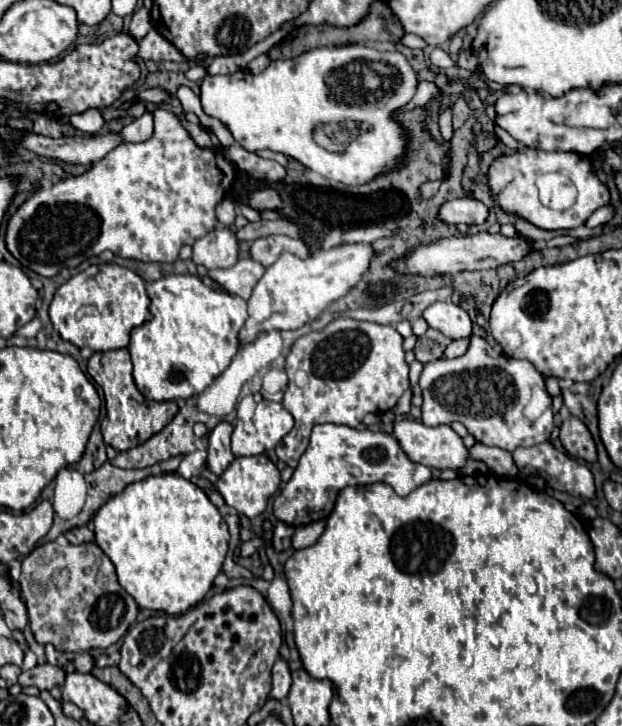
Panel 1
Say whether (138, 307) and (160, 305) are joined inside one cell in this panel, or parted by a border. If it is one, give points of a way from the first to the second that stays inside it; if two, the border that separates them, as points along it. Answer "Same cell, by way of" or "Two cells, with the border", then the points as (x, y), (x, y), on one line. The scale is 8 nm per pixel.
Two cells, with the border (127, 347), (133, 328), (141, 326), (141, 324), (153, 318), (151, 312), (149, 312), (151, 299), (146, 291), (146, 281)

